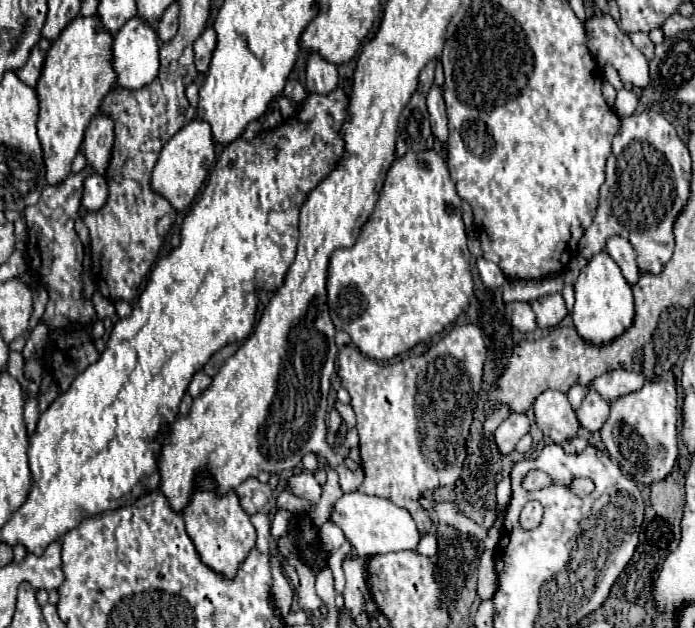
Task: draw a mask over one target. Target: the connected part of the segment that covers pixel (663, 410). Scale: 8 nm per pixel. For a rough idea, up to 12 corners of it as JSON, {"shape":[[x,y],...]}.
{"shape":[[649,380],[601,428],[623,474],[653,484],[677,460],[675,384]]}

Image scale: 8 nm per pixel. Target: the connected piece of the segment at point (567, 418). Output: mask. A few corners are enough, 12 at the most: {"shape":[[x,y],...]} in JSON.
{"shape":[[541,392],[535,422],[561,444],[577,436],[579,422],[567,396]]}

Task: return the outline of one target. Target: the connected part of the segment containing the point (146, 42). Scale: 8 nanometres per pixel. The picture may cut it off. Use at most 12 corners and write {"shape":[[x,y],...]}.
{"shape":[[133,16],[113,38],[117,86],[137,90],[159,70],[159,34]]}

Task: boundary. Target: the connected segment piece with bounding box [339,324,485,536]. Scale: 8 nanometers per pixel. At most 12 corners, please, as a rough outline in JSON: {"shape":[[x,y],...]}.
{"shape":[[455,326],[421,356],[339,350],[359,492],[409,510],[455,484],[485,342]]}

